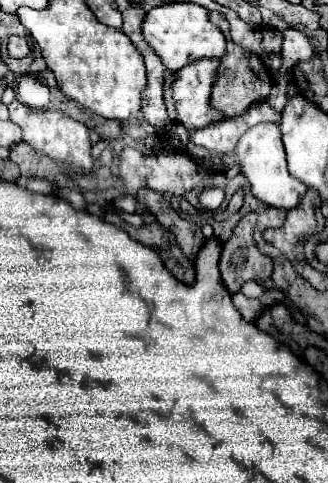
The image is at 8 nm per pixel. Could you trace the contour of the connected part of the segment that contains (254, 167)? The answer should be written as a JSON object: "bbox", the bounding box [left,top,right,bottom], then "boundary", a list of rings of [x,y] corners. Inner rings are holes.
{"bbox":[187,123,307,209],"boundary":[[[259,123],[251,129],[245,131],[245,135],[241,137],[235,153],[231,155],[215,155],[209,153],[207,149],[199,149],[195,145],[187,145],[187,153],[191,157],[199,157],[203,161],[211,161],[215,163],[215,169],[219,171],[227,171],[233,163],[241,163],[241,171],[243,175],[249,179],[251,191],[257,199],[261,199],[267,205],[273,207],[281,207],[281,209],[293,209],[295,205],[299,205],[299,201],[303,199],[307,187],[303,183],[299,183],[295,177],[289,175],[287,165],[285,165],[285,149],[283,149],[283,141],[281,141],[281,133],[279,133],[279,125],[277,123]],[[207,157],[217,157],[217,159],[207,159]]]}

